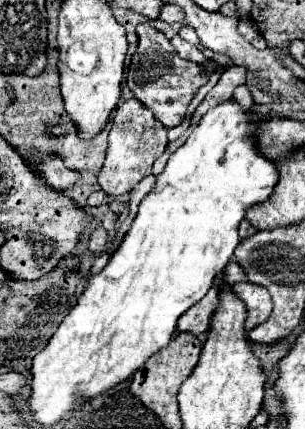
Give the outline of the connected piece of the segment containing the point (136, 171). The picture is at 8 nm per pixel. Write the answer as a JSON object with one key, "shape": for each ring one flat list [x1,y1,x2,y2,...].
{"shape":[[124,100,114,116,114,124,108,136,108,152,104,166,98,174,98,184,106,196,128,194,144,176,152,174,154,160,166,150,168,130,154,120,152,112,138,100]]}

